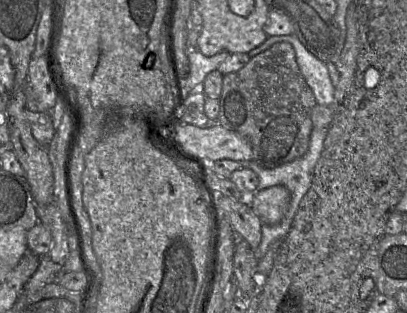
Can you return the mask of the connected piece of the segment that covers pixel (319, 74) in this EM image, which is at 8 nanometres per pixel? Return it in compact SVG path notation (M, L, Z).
M294 34L268 36L264 43L247 54L252 58L279 42L289 43L293 47L299 69L312 89L317 103L326 106L332 105L334 103L335 89L328 65L310 53Z

